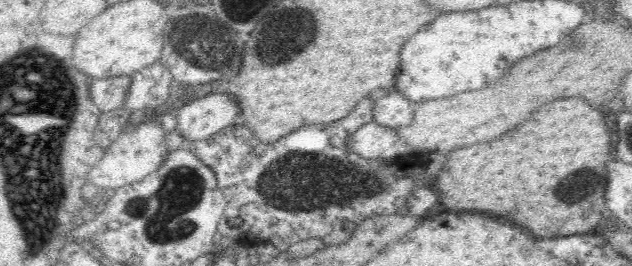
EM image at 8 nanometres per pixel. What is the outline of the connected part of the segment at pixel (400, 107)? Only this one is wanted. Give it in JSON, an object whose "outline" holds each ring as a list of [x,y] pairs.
{"outline":[[[396,91],[374,103],[374,121],[382,126],[396,128],[412,122],[412,102]]]}

